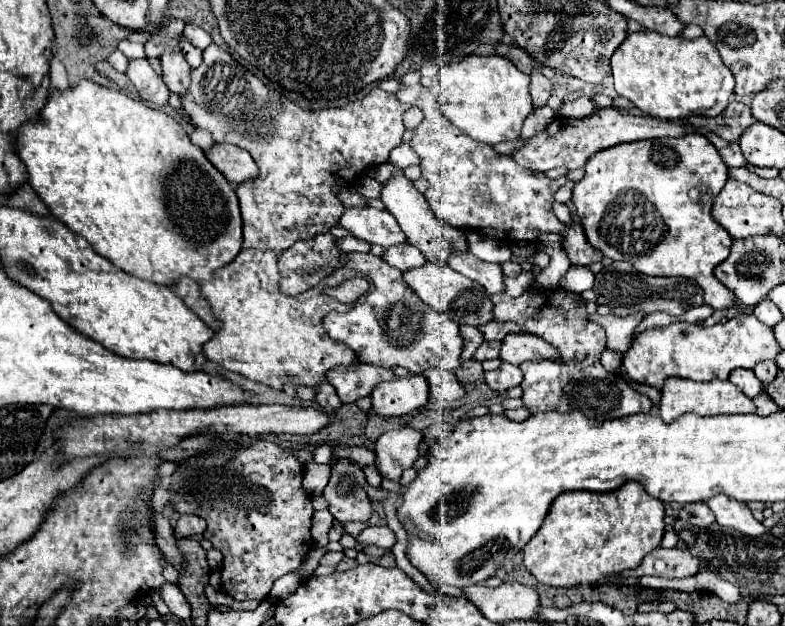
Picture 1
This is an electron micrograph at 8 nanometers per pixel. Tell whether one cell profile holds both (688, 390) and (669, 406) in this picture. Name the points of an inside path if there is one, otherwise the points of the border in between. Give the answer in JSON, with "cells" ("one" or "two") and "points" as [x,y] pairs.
{"cells":"one","points":[[669,400]]}

